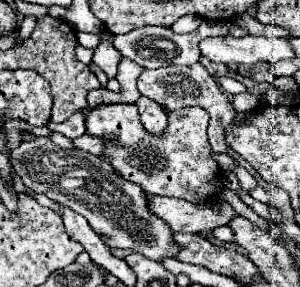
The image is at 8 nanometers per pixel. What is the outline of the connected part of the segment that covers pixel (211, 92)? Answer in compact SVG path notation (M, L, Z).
M195 62L193 66L187 66L187 68L167 66L167 68L157 68L157 70L143 70L137 80L137 86L143 96L151 98L153 102L167 108L169 112L177 110L177 108L187 108L187 106L205 108L211 114L211 128L207 132L209 132L209 142L211 142L213 152L227 152L229 150L223 130L235 118L235 110L229 102L229 96L219 88L215 78L205 68L201 68L199 62Z

